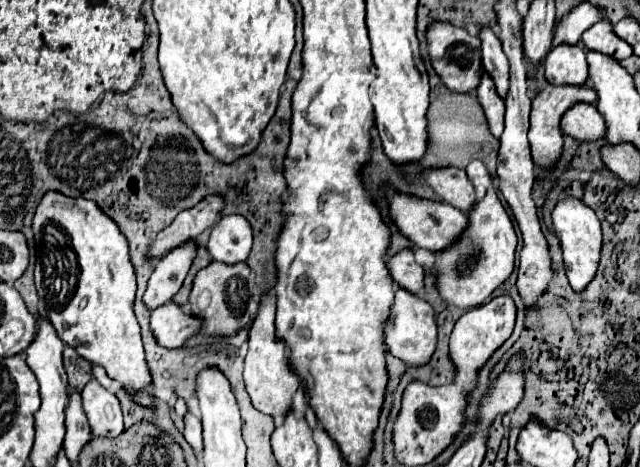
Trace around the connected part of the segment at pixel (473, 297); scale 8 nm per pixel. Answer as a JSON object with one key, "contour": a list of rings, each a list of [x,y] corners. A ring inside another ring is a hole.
{"contour":[[[474,160],[468,164],[466,174],[476,192],[476,202],[472,210],[466,212],[468,218],[466,232],[462,230],[462,234],[446,250],[434,252],[436,260],[432,266],[432,270],[436,272],[438,294],[448,302],[448,306],[460,310],[480,306],[502,282],[510,278],[514,270],[514,254],[518,244],[514,224],[496,196],[486,166],[480,160]]]}

